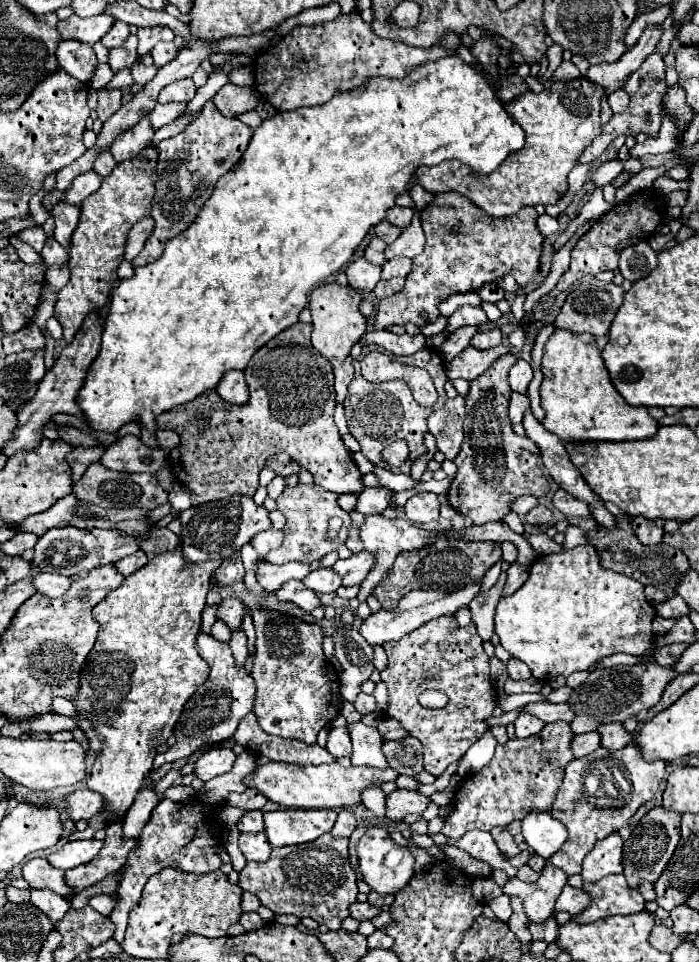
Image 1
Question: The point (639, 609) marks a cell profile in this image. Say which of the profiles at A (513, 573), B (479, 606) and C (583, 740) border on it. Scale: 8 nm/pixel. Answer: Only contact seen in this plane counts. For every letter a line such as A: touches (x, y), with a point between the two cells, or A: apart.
A: touches (520, 586)
B: touches (495, 613)
C: apart

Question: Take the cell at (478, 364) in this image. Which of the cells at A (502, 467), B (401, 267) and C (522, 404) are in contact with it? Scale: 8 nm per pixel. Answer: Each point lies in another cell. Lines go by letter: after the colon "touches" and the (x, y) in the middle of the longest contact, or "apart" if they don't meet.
A: touches (488, 366)
B: apart
C: apart

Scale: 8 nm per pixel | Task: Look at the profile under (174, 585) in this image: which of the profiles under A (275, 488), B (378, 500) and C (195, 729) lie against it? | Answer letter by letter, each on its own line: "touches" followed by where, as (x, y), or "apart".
A: apart
B: apart
C: touches (198, 686)

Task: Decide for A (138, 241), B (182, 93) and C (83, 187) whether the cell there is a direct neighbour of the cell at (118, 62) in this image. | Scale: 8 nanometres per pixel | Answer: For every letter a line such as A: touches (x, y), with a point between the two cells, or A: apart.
A: apart
B: apart
C: apart

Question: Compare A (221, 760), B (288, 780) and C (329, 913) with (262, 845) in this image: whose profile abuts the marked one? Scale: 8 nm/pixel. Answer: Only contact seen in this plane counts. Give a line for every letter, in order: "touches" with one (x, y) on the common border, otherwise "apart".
A: apart
B: apart
C: touches (261, 861)

